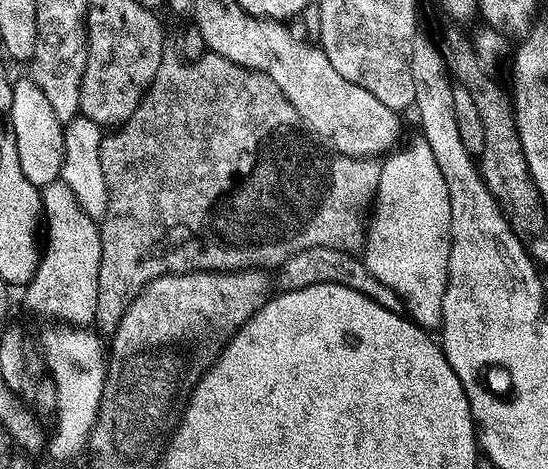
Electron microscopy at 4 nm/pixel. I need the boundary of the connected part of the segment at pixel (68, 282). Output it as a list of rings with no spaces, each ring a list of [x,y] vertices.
[[[61,179],[41,186],[42,215],[44,218],[44,248],[38,261],[36,275],[25,286],[26,305],[42,317],[55,317],[55,322],[70,327],[90,327],[94,325],[96,315],[96,295],[98,294],[98,276],[100,275],[100,255],[102,254],[102,231],[99,222],[90,217],[80,207],[76,195]]]

